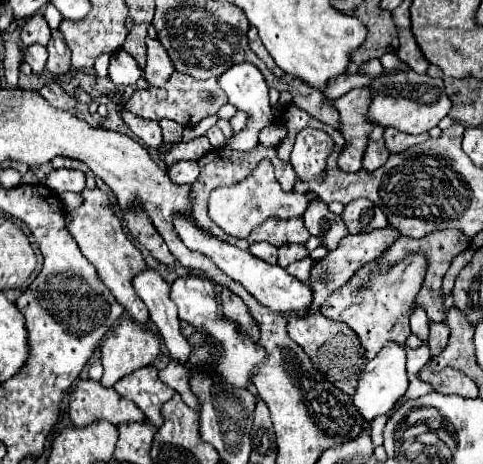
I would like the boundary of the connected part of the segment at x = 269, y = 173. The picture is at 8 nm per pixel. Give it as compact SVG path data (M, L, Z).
M264 158L248 178L232 184L232 186L222 186L212 190L210 194L210 204L208 204L208 212L210 218L230 236L236 238L246 238L250 234L250 230L258 224L262 224L268 216L278 216L278 218L294 218L294 216L302 216L306 206L314 200L316 196L310 194L302 194L298 192L286 193L282 190L280 184L275 178L274 167L268 158Z

